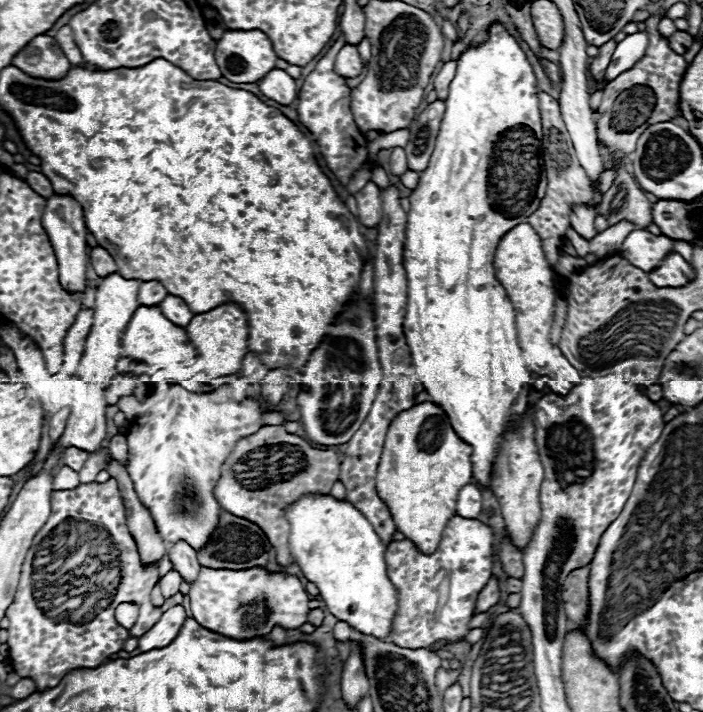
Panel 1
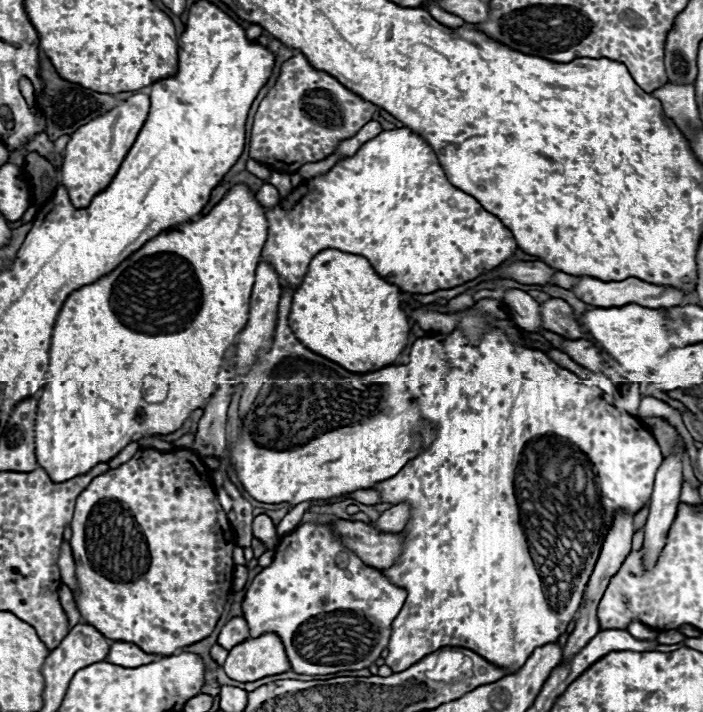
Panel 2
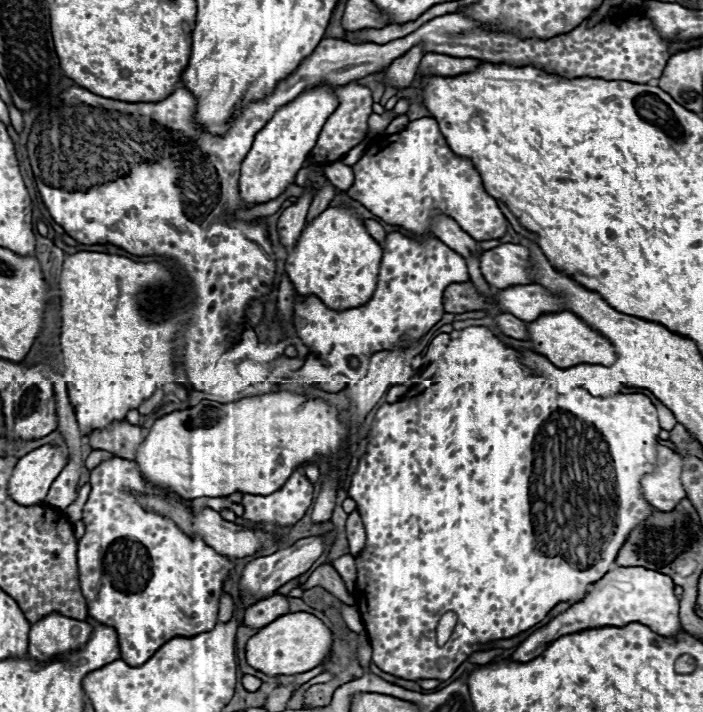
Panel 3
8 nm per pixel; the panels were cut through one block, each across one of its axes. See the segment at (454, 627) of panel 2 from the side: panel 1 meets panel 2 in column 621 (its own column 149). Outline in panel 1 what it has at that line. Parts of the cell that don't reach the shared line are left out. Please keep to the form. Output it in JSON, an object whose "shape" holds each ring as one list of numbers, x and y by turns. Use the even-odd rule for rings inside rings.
{"shape":[[176,384,170,388,162,402,154,404,148,412,130,422,126,430,126,470,134,482,138,500,150,510,162,540,170,544,186,540,186,544,190,544,196,552,208,544,210,536,218,528,218,520,222,514,222,508,214,496,214,488,220,480,220,468,240,438,252,436,262,428,262,414,264,410,256,398,244,398,236,402,226,386,206,394,192,394]]}

